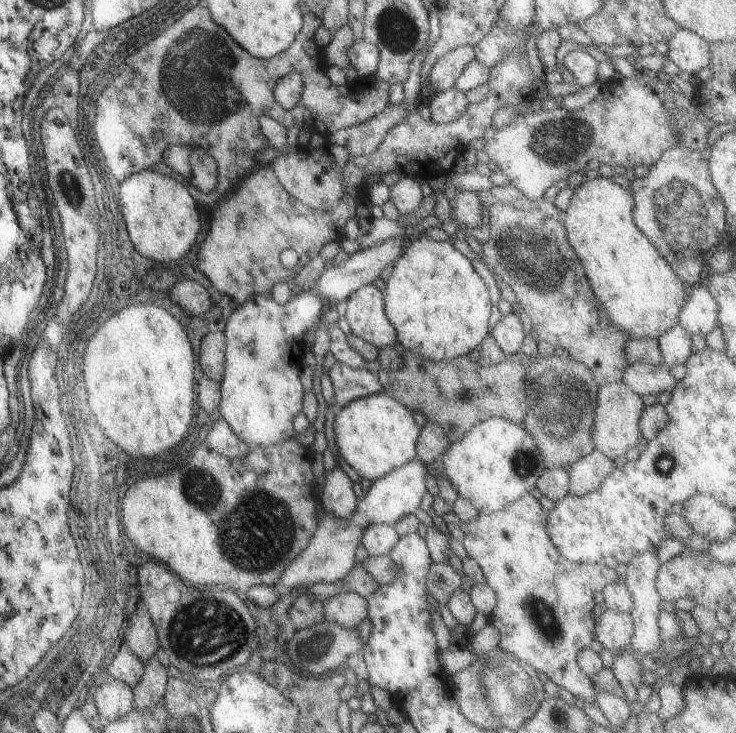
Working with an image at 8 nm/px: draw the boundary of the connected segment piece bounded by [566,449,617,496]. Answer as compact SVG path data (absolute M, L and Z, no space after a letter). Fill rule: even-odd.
M591 449L589 454L566 466L570 480L567 494L585 496L586 492L591 492L601 484L605 475L611 472L616 463L603 456L601 452Z

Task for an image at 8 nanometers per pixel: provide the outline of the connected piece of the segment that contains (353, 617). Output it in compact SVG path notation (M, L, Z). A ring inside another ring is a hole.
M345 592L336 594L322 604L322 617L343 628L357 628L359 622L367 616L365 598Z

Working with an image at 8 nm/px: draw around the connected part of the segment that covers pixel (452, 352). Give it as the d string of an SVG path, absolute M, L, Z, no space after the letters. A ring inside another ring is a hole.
M422 234L408 237L384 284L381 292L383 310L395 331L397 345L422 359L439 362L466 355L489 333L487 318L492 305L487 287L471 267L470 260L455 250L450 240L429 240Z

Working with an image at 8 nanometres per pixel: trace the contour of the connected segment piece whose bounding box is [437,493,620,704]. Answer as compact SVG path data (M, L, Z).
M529 493L501 510L478 511L469 522L461 522L451 510L437 522L449 539L455 538L463 546L493 589L496 603L488 620L499 632L497 649L517 656L536 673L545 674L553 684L591 704L593 684L577 666L576 656L582 648L594 645L593 594L603 584L620 581L615 570L601 564L571 564L557 556L549 542L547 512Z

